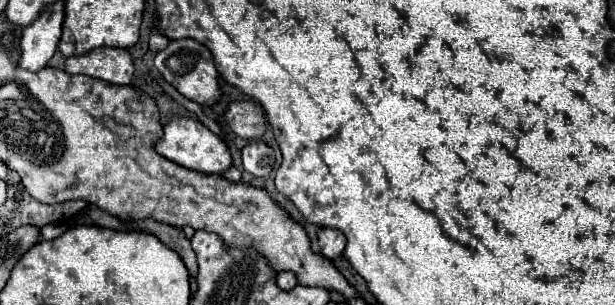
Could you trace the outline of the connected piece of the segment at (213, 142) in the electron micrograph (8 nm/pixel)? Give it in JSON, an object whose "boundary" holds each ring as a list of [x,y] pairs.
{"boundary":[[[174,115],[166,125],[164,125],[164,135],[154,143],[154,149],[186,167],[186,169],[194,169],[194,171],[200,171],[200,173],[216,173],[220,175],[222,171],[226,171],[230,165],[232,165],[232,157],[230,157],[230,151],[228,151],[228,145],[216,135],[212,133],[202,121],[198,119],[190,119],[190,117],[180,117],[180,115]]]}

